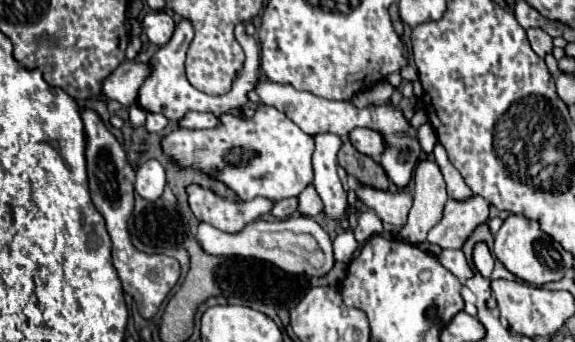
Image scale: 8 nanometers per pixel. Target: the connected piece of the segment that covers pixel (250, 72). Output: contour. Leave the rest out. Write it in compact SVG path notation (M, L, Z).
M181 21L171 37L171 41L161 47L153 59L151 59L151 67L153 67L153 73L149 75L149 79L141 85L141 93L139 93L139 105L145 109L145 111L151 111L151 113L161 113L165 115L171 123L179 123L189 111L197 111L197 113L213 113L215 117L221 117L221 115L235 115L239 119L247 119L243 109L247 107L249 99L247 99L247 93L253 91L259 83L259 47L255 43L253 37L245 35L245 27L239 23L235 27L235 39L239 41L239 45L243 47L245 51L245 63L243 63L243 69L239 73L239 77L235 79L233 83L233 89L227 93L227 95L221 95L221 97L213 97L213 95L207 95L207 93L201 93L197 91L185 77L185 55L187 55L187 47L191 45L193 41L193 27L189 21Z

